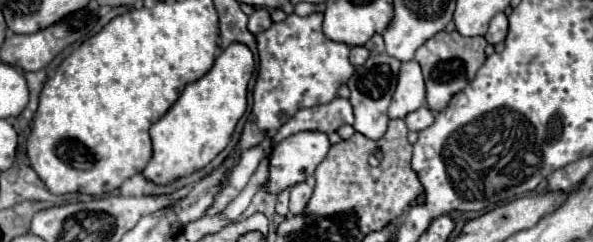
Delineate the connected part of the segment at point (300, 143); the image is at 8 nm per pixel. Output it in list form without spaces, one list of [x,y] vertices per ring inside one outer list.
[[[301,131],[295,133],[287,139],[283,139],[281,143],[275,145],[275,149],[269,155],[269,179],[267,179],[267,191],[273,195],[279,195],[281,191],[307,181],[309,177],[313,177],[317,165],[327,157],[329,151],[329,139],[325,133],[319,131]]]

